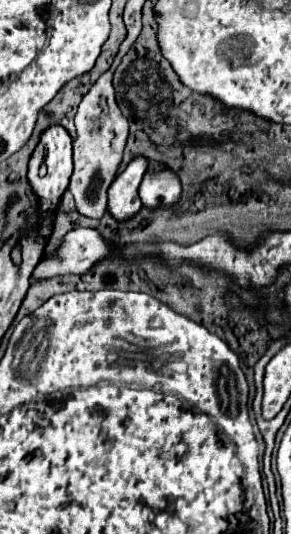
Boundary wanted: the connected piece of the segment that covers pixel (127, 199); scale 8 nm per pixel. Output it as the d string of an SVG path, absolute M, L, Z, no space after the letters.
M137 155L127 163L123 173L119 173L111 183L107 211L113 213L115 219L123 221L139 211L141 199L137 189L143 179L143 173L147 171L147 165L149 165L149 159L143 155Z

